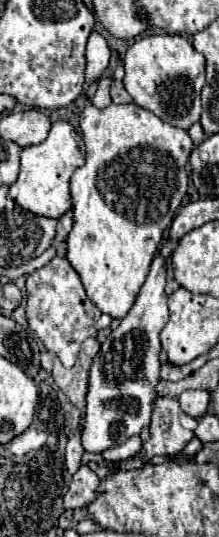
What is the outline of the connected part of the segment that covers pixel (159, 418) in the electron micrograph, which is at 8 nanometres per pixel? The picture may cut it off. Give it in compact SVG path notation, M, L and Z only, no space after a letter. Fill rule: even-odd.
M160 396L154 406L150 438L144 442L140 450L142 462L152 460L156 454L176 454L184 450L184 446L194 438L198 422L184 414L178 406L178 400Z

